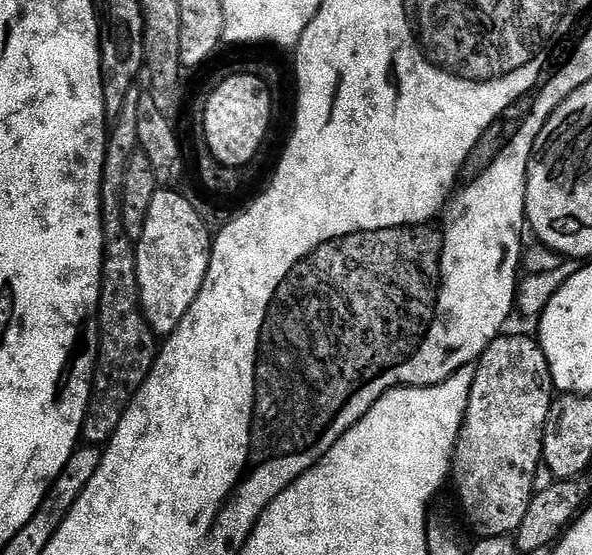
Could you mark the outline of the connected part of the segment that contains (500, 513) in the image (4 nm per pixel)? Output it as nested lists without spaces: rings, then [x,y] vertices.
[[[502,333],[481,353],[475,365],[477,371],[471,384],[471,396],[457,434],[457,445],[453,448],[451,463],[451,486],[457,489],[457,502],[473,525],[474,535],[482,538],[509,536],[523,524],[527,508],[535,493],[533,481],[537,469],[543,466],[541,449],[549,409],[553,407],[555,387],[540,341],[525,334]]]

